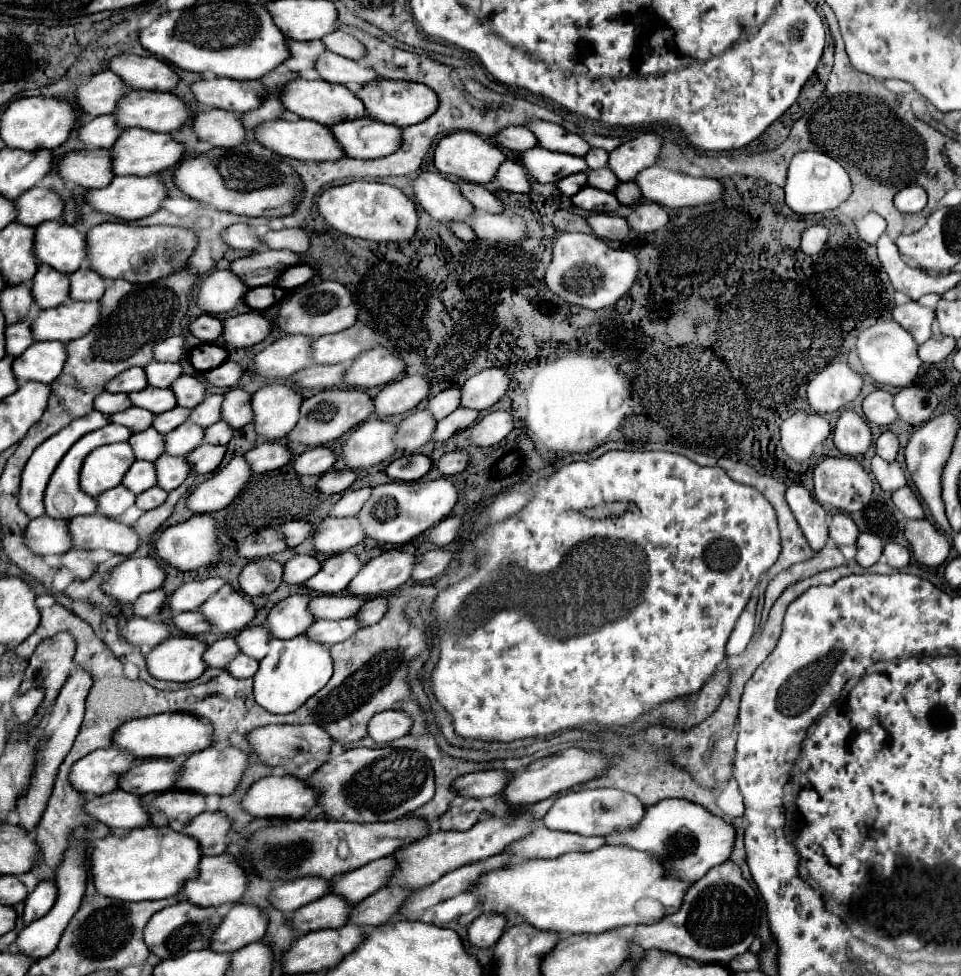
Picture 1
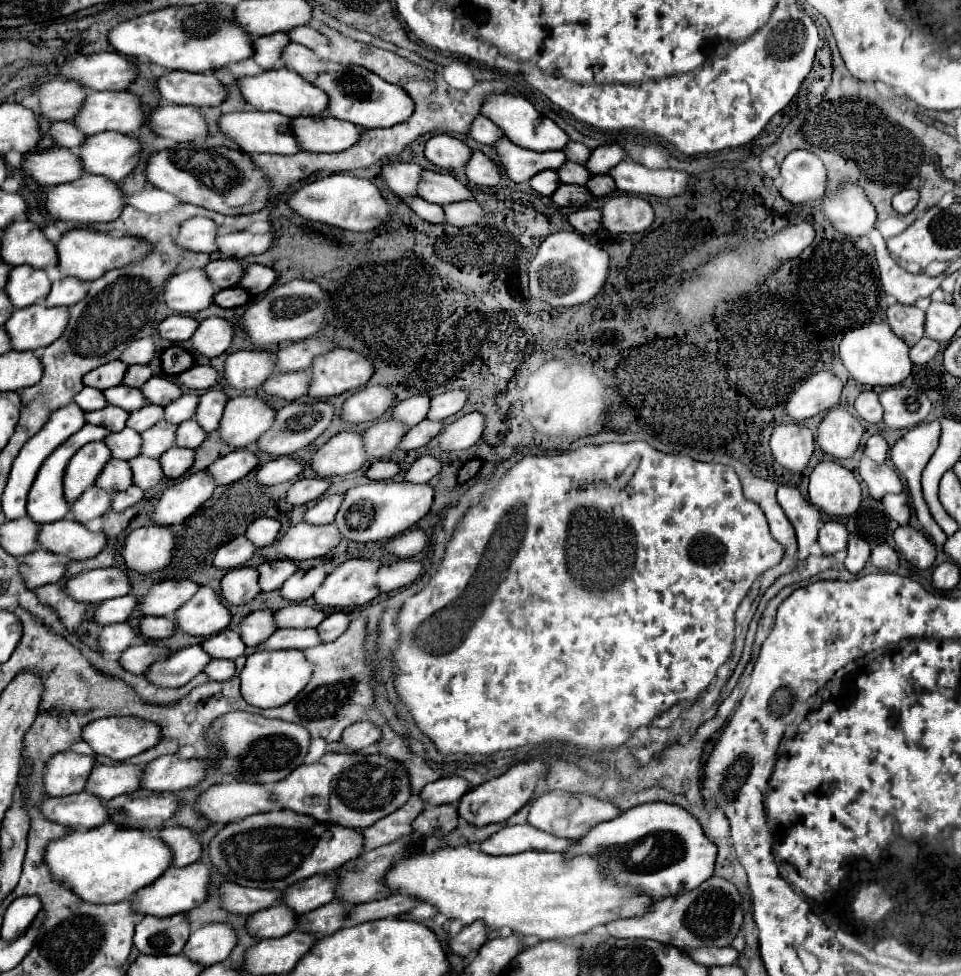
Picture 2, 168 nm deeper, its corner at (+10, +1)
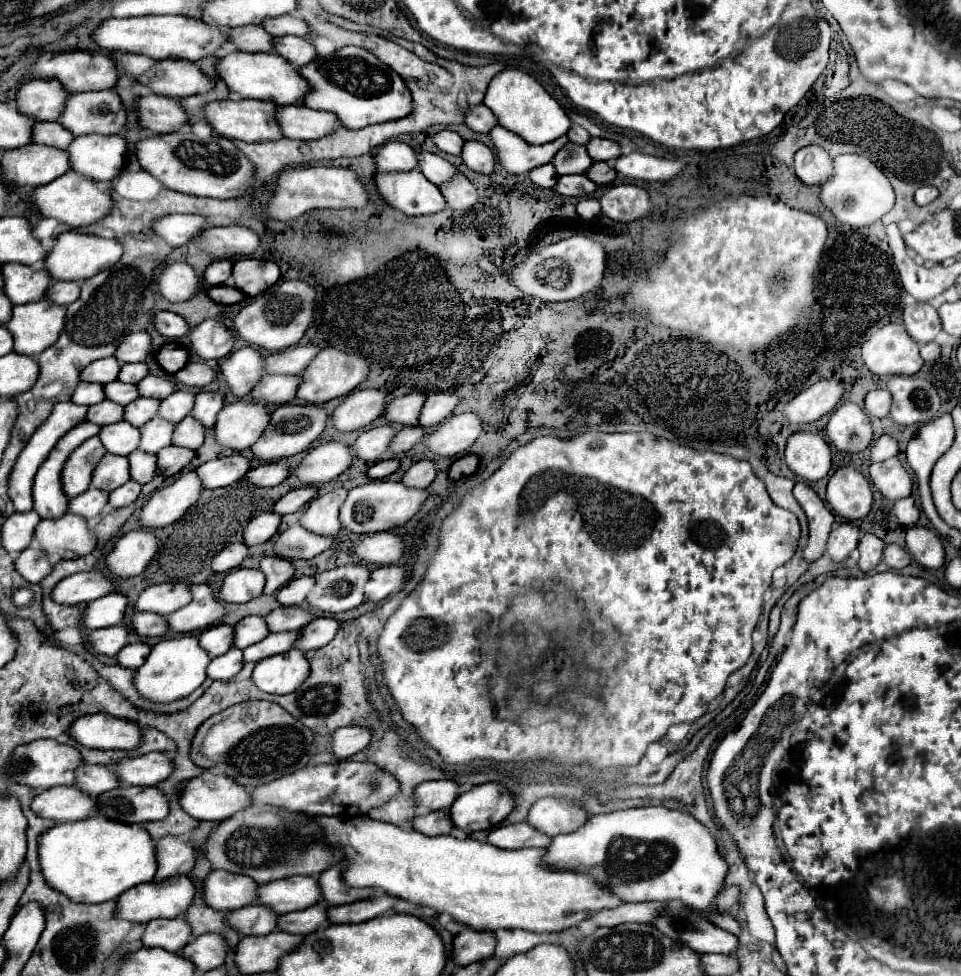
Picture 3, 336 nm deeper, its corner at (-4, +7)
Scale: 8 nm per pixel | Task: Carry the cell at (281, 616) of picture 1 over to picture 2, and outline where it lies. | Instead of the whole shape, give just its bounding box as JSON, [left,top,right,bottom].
[239,610,275,646]

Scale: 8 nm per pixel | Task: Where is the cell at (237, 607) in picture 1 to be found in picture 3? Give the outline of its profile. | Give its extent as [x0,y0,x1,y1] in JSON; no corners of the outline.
[167,584,225,632]

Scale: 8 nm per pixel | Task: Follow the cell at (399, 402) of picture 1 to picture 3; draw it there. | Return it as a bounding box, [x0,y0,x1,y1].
[331,390,387,432]

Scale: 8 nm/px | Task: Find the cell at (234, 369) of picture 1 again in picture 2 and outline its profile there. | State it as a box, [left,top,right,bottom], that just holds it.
[175,366,217,390]

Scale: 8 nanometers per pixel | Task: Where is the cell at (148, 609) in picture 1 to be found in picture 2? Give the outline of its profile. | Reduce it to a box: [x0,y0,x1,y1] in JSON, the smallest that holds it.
[93,594,137,626]

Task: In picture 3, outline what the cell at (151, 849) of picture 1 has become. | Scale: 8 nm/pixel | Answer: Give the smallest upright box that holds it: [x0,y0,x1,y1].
[39,814,157,904]

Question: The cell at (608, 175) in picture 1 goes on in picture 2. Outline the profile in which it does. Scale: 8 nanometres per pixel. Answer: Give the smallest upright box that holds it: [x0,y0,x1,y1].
[557,162,589,184]

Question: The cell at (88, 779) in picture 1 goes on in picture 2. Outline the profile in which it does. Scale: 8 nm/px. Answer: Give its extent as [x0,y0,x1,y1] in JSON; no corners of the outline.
[43,752,95,796]

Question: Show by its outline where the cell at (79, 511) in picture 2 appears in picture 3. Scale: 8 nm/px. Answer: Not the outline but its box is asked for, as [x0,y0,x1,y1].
[69,488,109,518]

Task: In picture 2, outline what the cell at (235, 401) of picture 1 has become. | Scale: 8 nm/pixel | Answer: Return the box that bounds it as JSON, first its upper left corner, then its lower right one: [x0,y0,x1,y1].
[195,390,227,432]

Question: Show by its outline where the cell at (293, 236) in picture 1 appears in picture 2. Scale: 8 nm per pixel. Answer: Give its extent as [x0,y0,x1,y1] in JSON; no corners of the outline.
[217,232,273,258]

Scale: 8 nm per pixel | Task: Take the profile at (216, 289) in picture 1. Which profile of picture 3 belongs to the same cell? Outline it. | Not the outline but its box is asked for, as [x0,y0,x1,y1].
[159,262,209,302]

